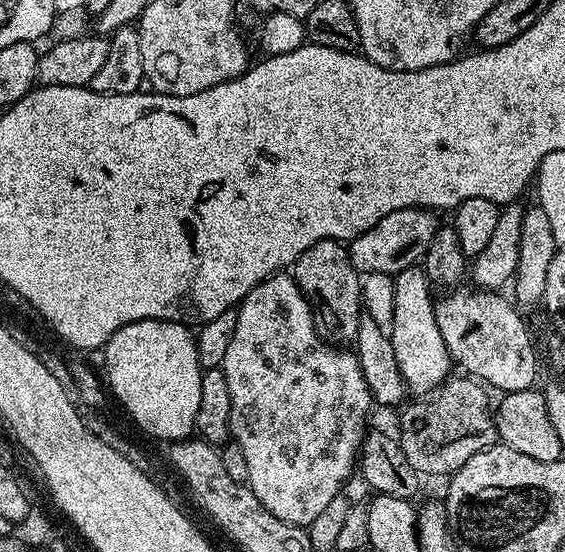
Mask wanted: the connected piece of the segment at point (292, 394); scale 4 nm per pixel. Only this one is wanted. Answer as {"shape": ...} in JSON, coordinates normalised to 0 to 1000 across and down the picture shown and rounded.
{"shape":[[[512,493],[483,495],[474,505],[467,505],[418,554],[418,596],[411,600],[411,621],[404,621],[404,636],[396,636],[396,650],[391,658],[391,672],[404,694],[404,712],[409,717],[409,755],[405,783],[411,799],[428,812],[428,835],[435,841],[435,864],[442,888],[460,904],[460,911],[488,940],[503,940],[503,947],[517,947],[545,955],[573,926],[579,911],[588,911],[607,891],[605,877],[619,864],[619,855],[628,855],[630,837],[635,833],[635,813],[648,793],[651,770],[648,754],[655,748],[658,721],[655,703],[644,687],[644,672],[637,672],[634,641],[612,629],[593,629],[563,609],[563,589],[556,582],[556,567],[549,562],[550,547],[535,522],[524,514]]]}

